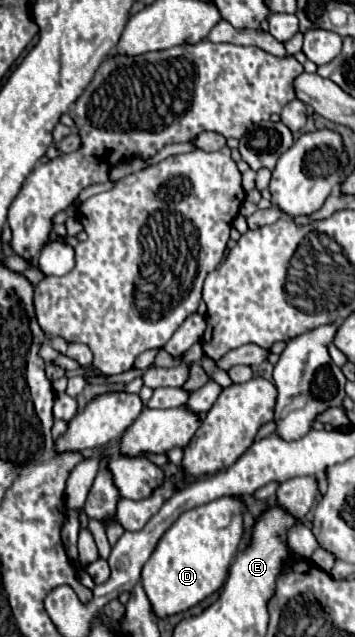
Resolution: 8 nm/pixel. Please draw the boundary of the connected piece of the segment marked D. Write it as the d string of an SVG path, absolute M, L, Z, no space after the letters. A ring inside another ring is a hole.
M221 496L183 512L173 522L173 526L161 536L141 572L141 584L155 616L163 618L179 614L223 586L231 558L235 556L245 532L247 512L249 510L243 500L235 496Z

